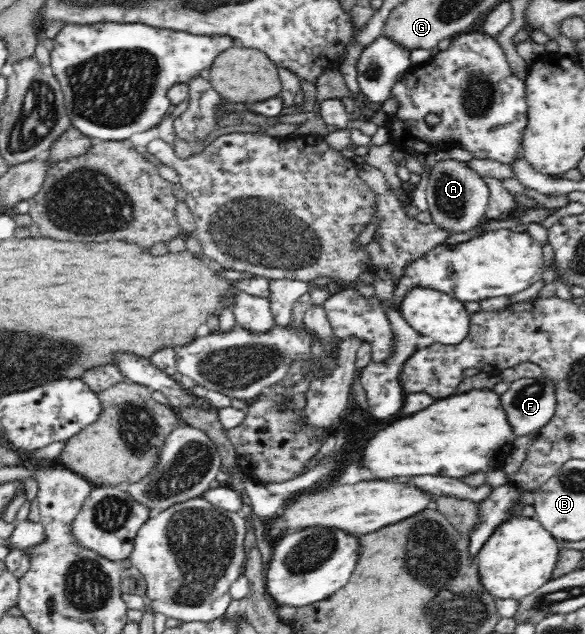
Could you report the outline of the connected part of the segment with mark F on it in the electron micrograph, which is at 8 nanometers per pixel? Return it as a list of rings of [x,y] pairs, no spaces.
[[[544,375],[517,378],[502,395],[517,437],[534,434],[555,415],[556,382]]]

